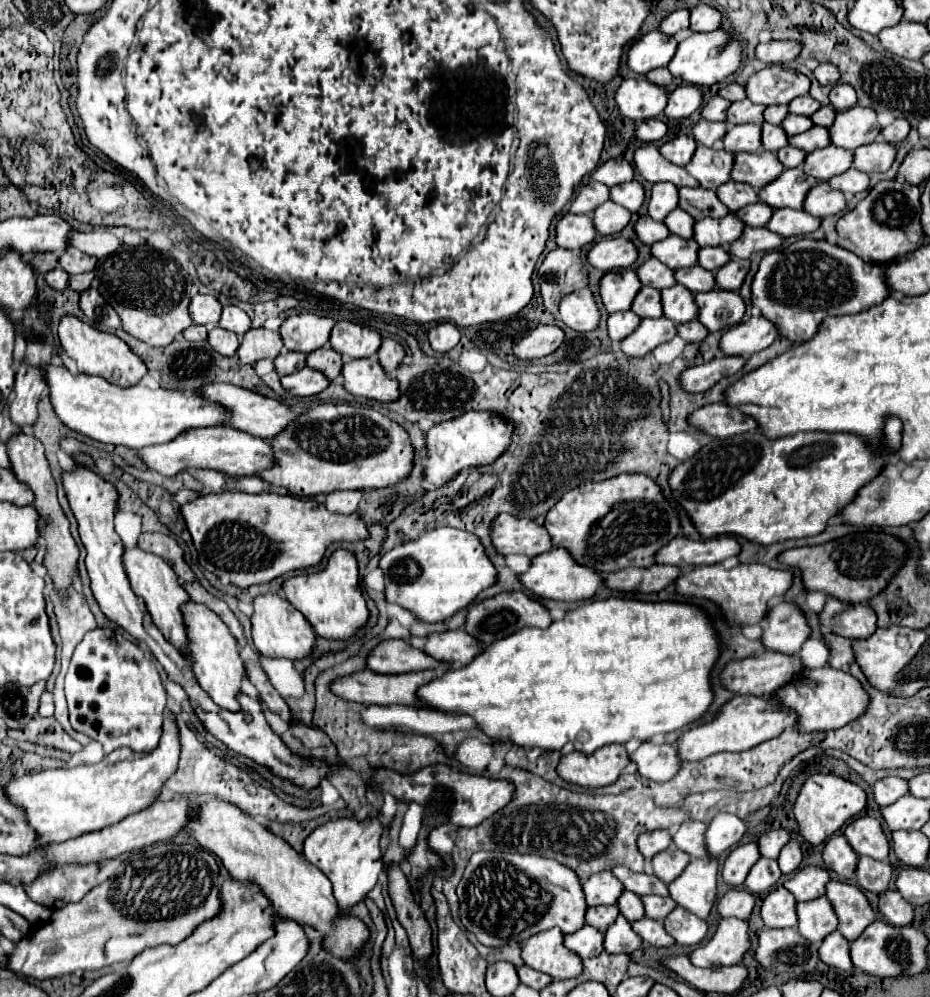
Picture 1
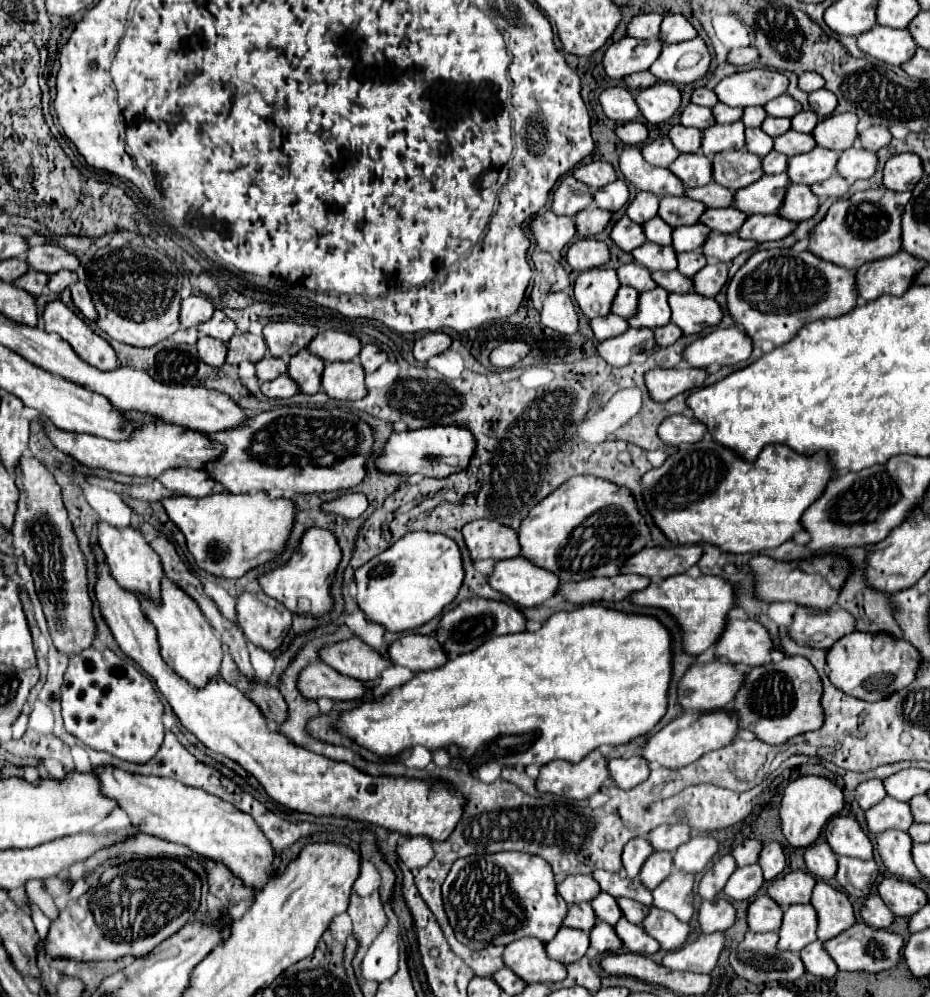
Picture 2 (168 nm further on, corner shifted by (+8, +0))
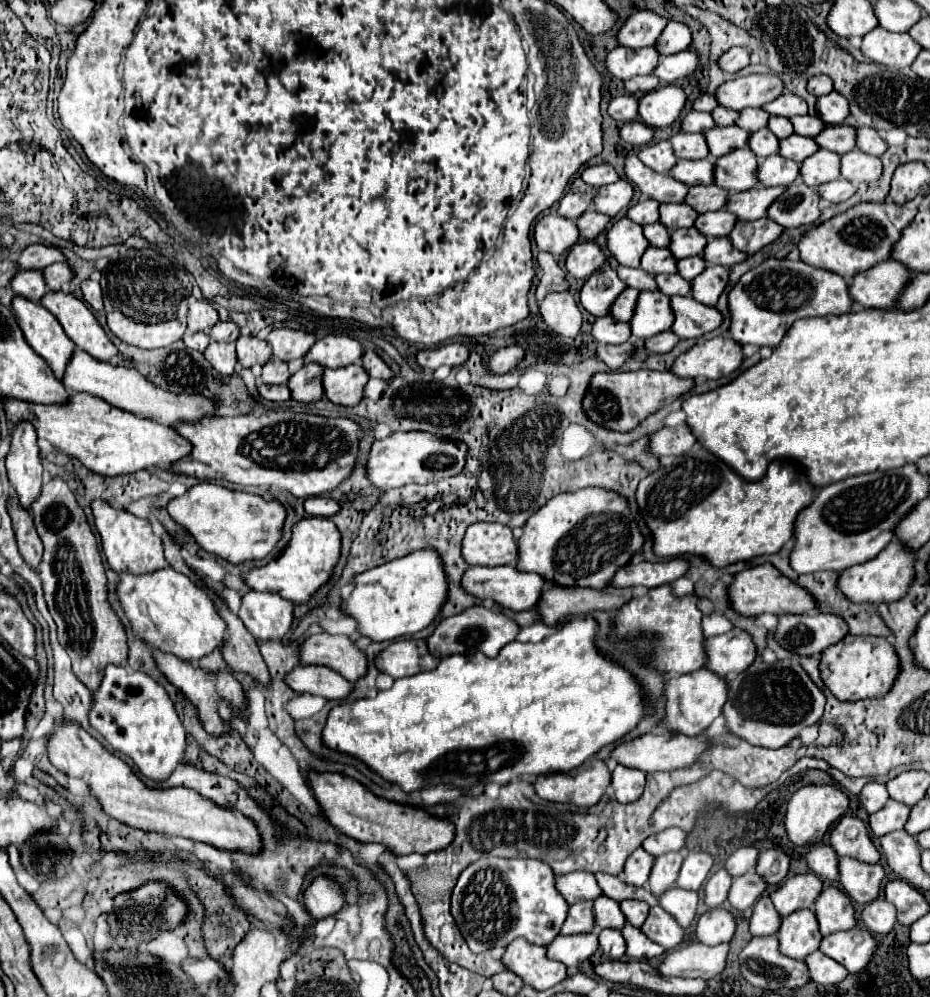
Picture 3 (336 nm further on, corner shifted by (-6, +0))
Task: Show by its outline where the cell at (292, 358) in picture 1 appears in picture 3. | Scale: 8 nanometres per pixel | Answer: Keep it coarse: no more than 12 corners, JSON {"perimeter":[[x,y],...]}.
{"perimeter":[[272,358],[262,370],[264,384],[288,384],[286,362]]}

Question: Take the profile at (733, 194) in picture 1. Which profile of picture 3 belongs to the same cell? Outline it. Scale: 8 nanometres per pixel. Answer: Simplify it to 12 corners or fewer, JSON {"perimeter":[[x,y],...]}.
{"perimeter":[[714,184],[692,186],[686,204],[700,214],[722,210],[728,192]]}

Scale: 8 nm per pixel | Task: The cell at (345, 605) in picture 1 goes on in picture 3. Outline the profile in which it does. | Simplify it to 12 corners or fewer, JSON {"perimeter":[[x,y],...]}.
{"perimeter":[[328,518],[300,520],[280,558],[248,572],[252,590],[304,604],[340,560]]}

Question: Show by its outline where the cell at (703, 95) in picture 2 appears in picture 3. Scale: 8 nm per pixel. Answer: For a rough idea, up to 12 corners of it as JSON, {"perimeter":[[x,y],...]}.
{"perimeter":[[702,94],[694,102],[694,110],[712,112],[718,100]]}

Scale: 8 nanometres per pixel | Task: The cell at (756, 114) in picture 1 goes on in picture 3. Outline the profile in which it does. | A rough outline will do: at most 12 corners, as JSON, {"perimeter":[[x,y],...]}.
{"perimeter":[[718,106],[712,118],[718,126],[730,126],[738,120],[738,112]]}

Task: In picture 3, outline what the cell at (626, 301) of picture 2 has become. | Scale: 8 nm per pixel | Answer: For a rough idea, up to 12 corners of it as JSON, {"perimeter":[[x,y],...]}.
{"perimeter":[[626,288],[612,304],[610,316],[630,322],[640,290]]}

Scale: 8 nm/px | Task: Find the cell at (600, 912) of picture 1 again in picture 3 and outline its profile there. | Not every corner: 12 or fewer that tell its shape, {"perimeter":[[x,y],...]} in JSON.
{"perimeter":[[594,902],[570,906],[564,934],[594,930]]}

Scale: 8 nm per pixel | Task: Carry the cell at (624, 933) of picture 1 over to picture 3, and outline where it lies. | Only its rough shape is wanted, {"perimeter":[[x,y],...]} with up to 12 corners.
{"perimeter":[[600,930],[600,948],[612,960],[624,958],[620,930]]}

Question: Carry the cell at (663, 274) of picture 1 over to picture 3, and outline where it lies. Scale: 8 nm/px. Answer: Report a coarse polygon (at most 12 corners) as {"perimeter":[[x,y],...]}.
{"perimeter":[[618,266],[630,288],[658,290],[654,276],[642,268]]}

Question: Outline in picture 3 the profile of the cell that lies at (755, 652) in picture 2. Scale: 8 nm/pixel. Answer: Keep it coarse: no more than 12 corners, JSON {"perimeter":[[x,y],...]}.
{"perimeter":[[742,628],[706,638],[706,668],[740,674],[756,660]]}

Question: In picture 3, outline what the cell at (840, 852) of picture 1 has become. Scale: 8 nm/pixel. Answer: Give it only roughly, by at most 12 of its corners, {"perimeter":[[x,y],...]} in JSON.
{"perimeter":[[814,846],[808,866],[824,880],[838,880],[838,854]]}

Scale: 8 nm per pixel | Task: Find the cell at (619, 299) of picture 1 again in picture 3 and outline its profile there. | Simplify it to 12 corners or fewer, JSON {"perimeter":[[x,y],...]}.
{"perimeter":[[616,270],[586,280],[580,304],[592,316],[610,316],[626,284]]}

